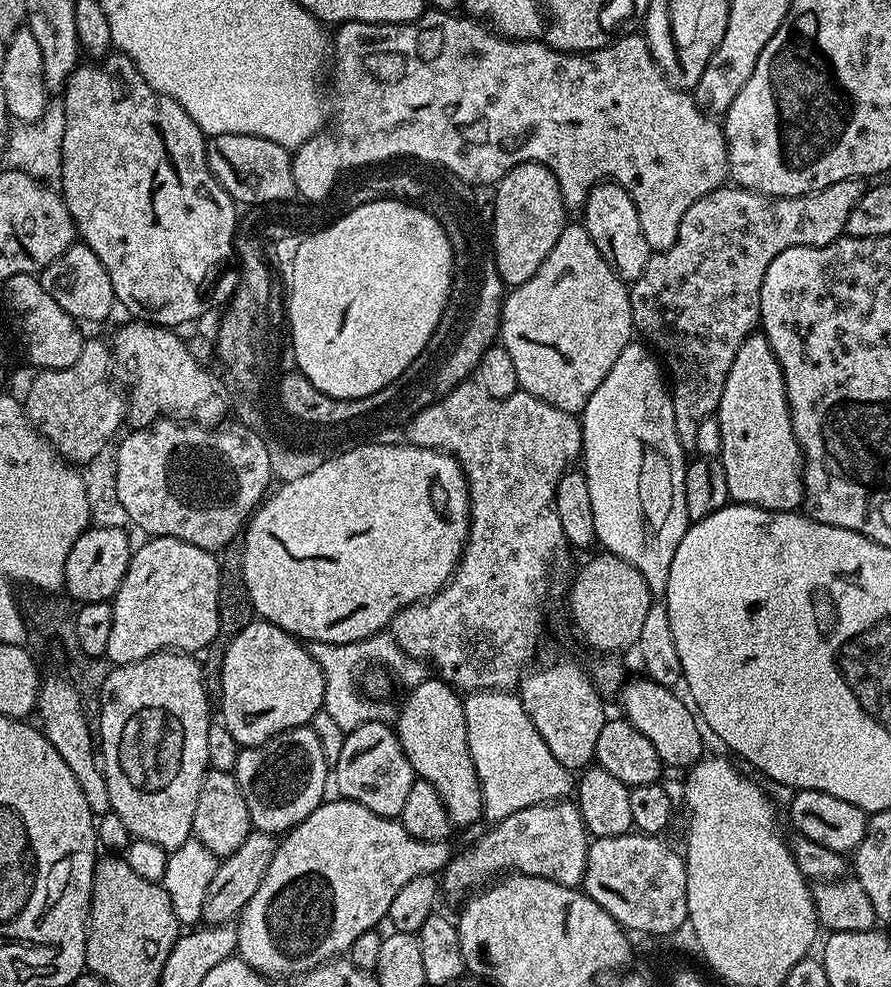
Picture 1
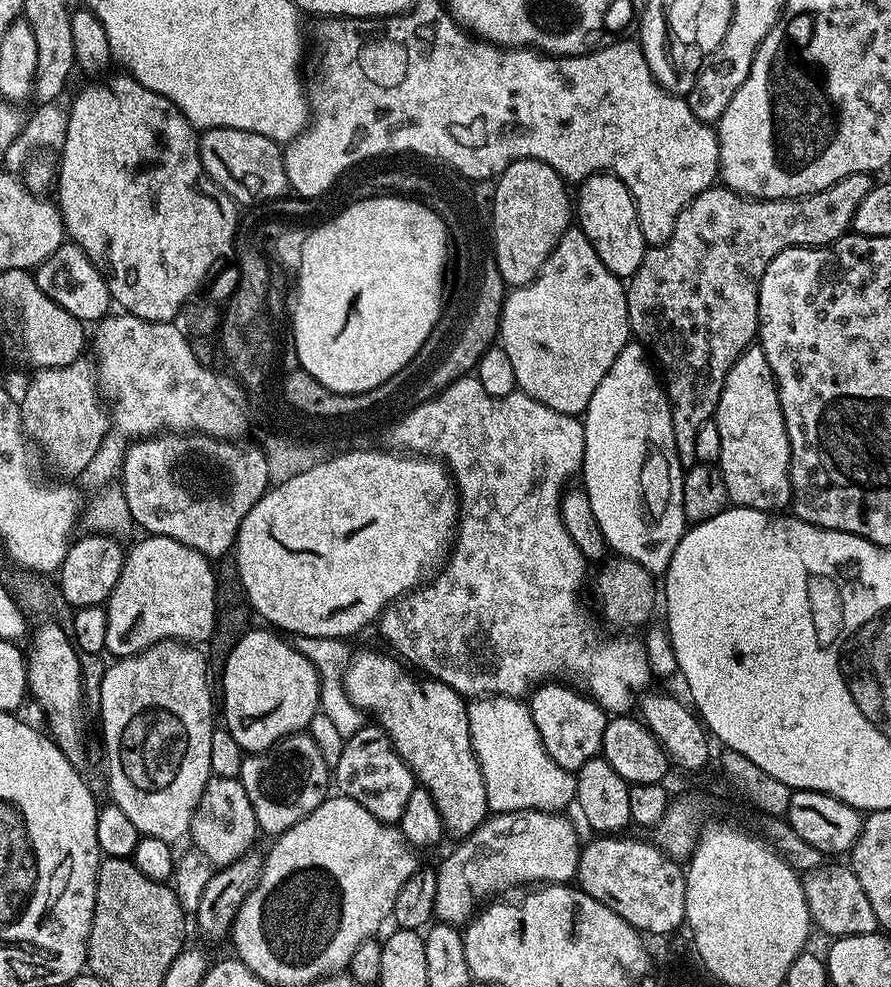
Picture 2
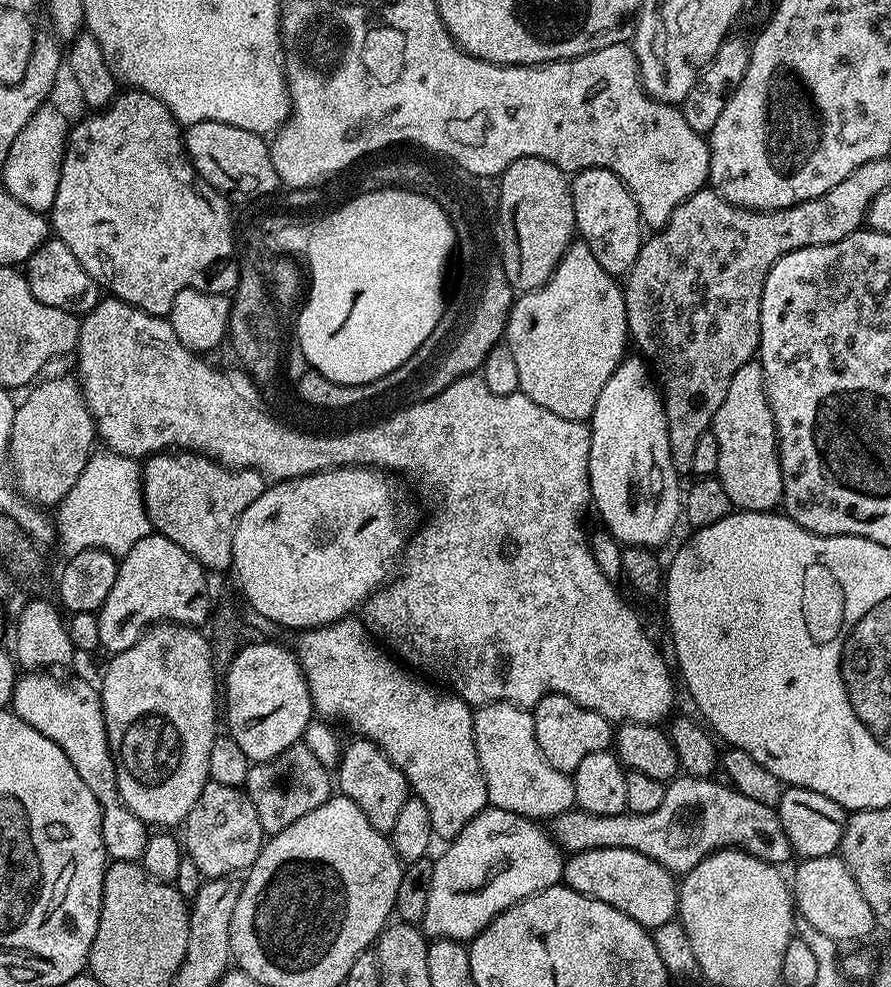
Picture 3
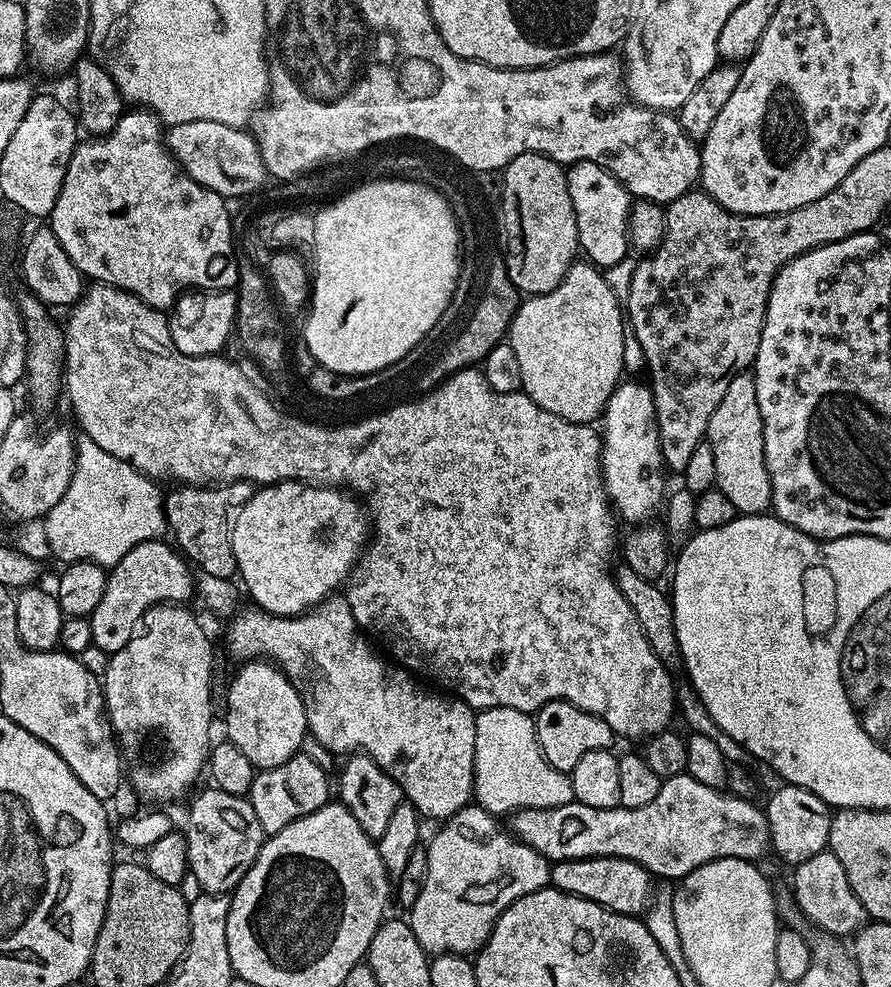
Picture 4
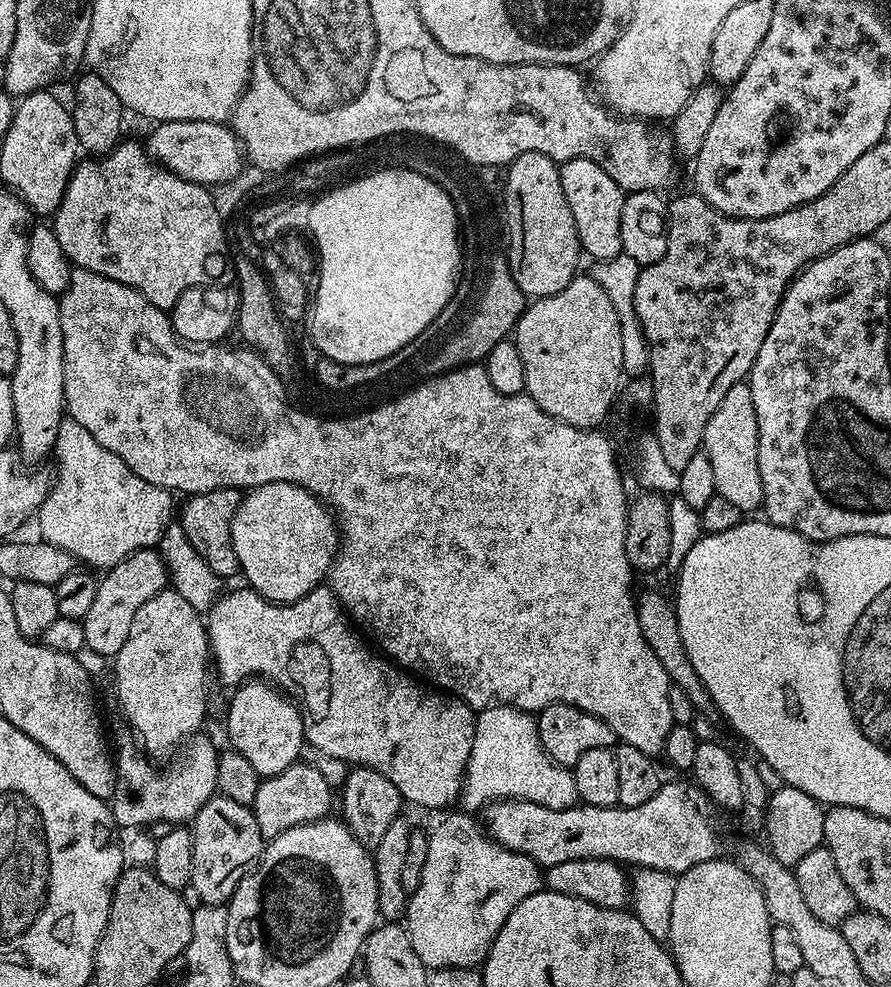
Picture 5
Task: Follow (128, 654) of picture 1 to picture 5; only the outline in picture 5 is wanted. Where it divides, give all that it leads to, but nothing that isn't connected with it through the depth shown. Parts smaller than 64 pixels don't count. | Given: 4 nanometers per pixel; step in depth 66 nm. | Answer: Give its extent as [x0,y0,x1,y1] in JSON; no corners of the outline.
[82,548,169,658]

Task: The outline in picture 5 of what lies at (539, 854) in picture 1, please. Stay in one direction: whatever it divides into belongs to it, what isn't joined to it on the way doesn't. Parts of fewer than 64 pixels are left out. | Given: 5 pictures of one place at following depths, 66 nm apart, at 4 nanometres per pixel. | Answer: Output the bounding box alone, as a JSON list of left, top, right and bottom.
[406,811,542,968]

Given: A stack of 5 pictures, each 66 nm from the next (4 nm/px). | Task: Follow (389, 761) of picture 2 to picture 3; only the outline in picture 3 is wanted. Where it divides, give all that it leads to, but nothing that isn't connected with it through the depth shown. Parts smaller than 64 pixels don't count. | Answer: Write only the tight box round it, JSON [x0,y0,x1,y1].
[334,738,410,833]

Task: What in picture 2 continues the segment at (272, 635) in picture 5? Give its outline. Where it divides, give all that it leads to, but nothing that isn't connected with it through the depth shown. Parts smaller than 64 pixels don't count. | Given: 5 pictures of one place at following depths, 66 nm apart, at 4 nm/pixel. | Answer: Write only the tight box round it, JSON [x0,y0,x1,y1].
[344,651,490,838]

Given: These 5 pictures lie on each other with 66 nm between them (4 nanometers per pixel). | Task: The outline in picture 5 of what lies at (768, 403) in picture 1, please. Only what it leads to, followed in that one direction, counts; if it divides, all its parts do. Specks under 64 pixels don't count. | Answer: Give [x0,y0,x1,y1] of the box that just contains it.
[702,382,764,514]

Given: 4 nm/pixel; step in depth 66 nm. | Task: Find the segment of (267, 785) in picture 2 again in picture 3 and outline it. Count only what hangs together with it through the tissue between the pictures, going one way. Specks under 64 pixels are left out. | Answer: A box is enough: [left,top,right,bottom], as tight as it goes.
[246,742,334,834]

